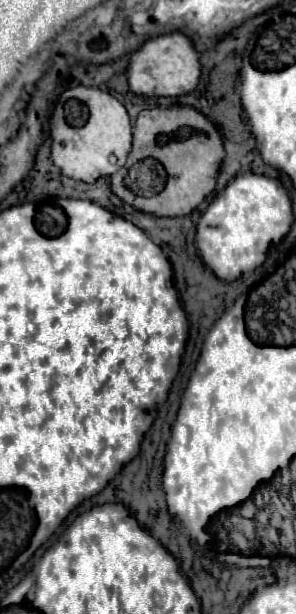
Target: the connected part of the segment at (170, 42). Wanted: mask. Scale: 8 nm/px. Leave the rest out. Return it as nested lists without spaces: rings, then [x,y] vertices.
[[[175,32],[159,38],[147,40],[137,52],[131,54],[129,66],[127,66],[127,80],[129,90],[137,96],[183,96],[195,90],[199,82],[201,66],[199,66],[199,54],[187,40],[187,36]]]

